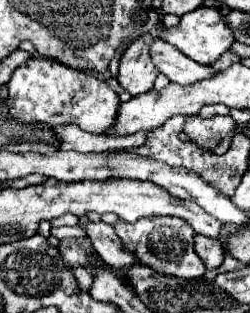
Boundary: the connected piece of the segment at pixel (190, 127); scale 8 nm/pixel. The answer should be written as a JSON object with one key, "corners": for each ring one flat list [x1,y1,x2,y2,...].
{"corners":[[188,115,184,123,184,133,206,149,216,147,224,139,224,135,230,133,230,129,234,129,232,117,222,117,222,115,216,115,210,119]]}

